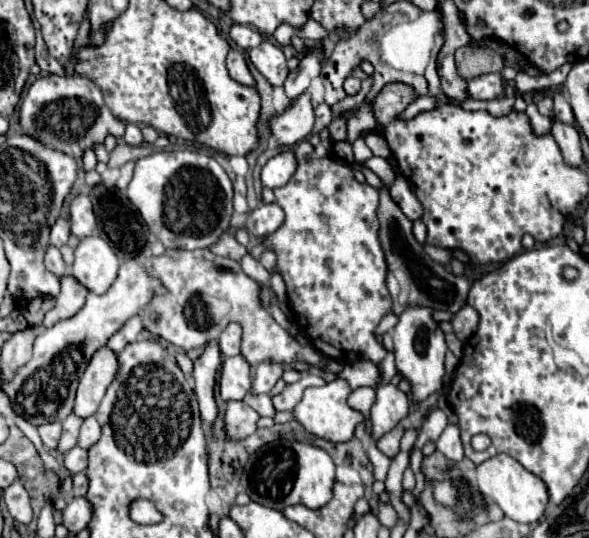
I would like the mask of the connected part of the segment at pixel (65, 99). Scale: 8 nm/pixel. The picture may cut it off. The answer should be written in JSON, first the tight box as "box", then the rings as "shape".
{"box":[20,75,124,159],"shape":[[[48,75],[36,79],[20,105],[20,125],[22,133],[32,135],[44,145],[64,151],[76,159],[82,157],[84,149],[94,147],[94,143],[102,143],[108,133],[118,139],[124,137],[124,123],[104,105],[100,87],[80,75]]]}

